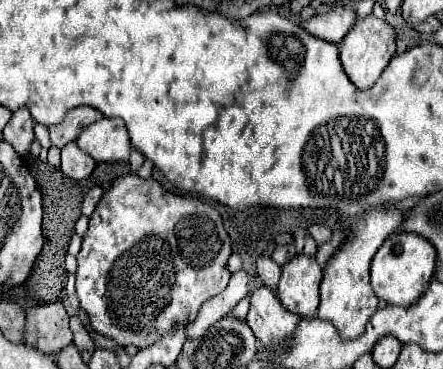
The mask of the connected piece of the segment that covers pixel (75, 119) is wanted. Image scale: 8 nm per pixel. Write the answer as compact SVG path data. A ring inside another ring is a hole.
M78 106L78 108L70 110L62 124L50 128L52 146L64 148L68 142L72 142L82 132L82 128L86 128L88 124L92 124L100 118L102 118L102 114L96 108L90 108L90 106Z

